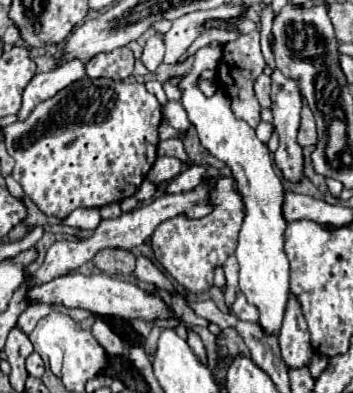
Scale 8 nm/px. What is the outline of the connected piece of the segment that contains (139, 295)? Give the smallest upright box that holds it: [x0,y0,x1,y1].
[26,273,168,321]

